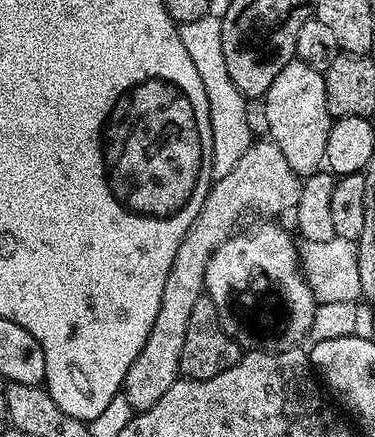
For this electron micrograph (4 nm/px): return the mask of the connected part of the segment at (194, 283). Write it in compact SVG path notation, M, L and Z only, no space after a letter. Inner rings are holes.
M270 138L256 139L251 148L241 154L241 162L237 162L237 166L229 170L229 174L218 177L212 183L207 192L205 206L185 234L177 250L177 258L173 258L169 278L165 278L157 321L153 322L141 354L134 359L133 366L123 379L121 390L132 411L144 412L151 409L179 379L181 349L185 344L189 317L193 306L204 295L204 276L207 263L211 261L211 253L220 244L230 240L236 229L242 225L239 223L243 220L243 212L252 209L259 218L275 218L278 212L283 212L286 208L287 211L294 209L301 198L302 190L303 180L293 170L293 166L289 166L285 154Z

